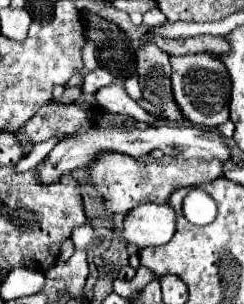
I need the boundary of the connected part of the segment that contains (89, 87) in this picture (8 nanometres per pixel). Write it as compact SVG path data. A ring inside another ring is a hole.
M96 69L96 71L92 71L92 73L88 73L88 75L84 77L82 93L96 95L96 91L98 91L98 89L102 89L102 87L110 85L114 79L116 79L116 77L112 77L108 71L104 71L104 69Z

